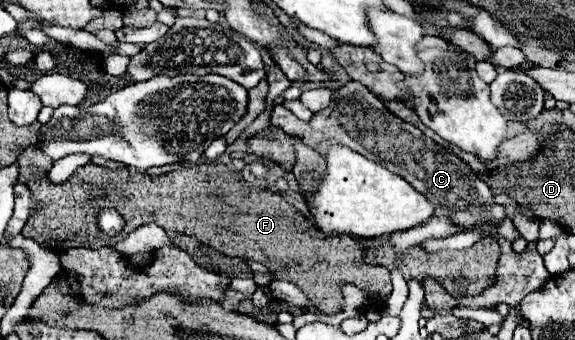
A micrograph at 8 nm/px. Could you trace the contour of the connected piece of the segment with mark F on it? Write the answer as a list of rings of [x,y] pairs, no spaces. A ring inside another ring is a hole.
[[[219,162],[177,168],[161,176],[149,176],[129,168],[101,168],[85,164],[77,168],[67,182],[53,184],[49,178],[29,176],[27,186],[45,202],[45,212],[37,210],[21,234],[53,252],[65,252],[73,246],[93,250],[113,246],[131,230],[155,222],[163,230],[195,236],[225,256],[241,256],[265,264],[275,280],[297,284],[325,314],[341,312],[341,282],[365,288],[369,292],[369,306],[381,306],[385,302],[385,298],[373,296],[375,290],[385,296],[391,292],[387,270],[365,264],[361,260],[365,256],[365,248],[355,238],[327,236],[283,196],[261,186],[251,186],[243,180],[243,176],[231,176],[229,168]],[[89,184],[103,188],[105,194],[95,198],[89,192]],[[103,208],[115,208],[125,218],[125,226],[117,236],[107,236],[99,230],[97,214]]]

